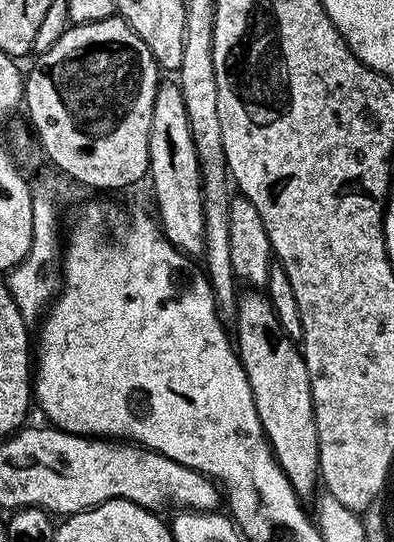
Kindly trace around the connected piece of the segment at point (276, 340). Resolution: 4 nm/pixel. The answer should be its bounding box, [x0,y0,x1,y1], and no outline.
[237,291,319,499]

